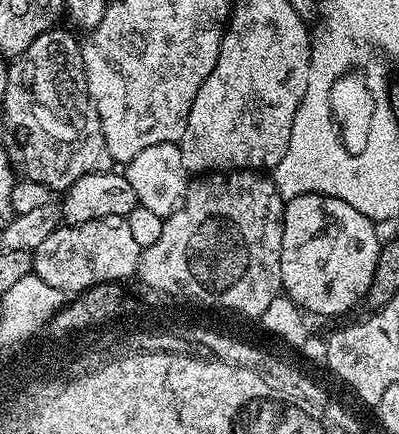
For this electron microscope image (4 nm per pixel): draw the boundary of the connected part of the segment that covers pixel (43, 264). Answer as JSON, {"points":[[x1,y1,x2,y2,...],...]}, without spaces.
{"points":[[122,216,60,226,41,242,41,246,33,249,33,272,41,281,66,294,78,294,98,284,127,282,139,271,141,251,132,237,131,228]]}

